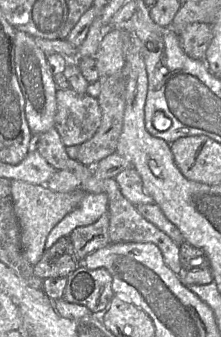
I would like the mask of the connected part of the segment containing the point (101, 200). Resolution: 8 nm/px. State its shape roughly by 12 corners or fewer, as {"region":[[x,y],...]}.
{"region":[[88,193],[49,233],[45,250],[95,223],[108,210],[105,193]]}

